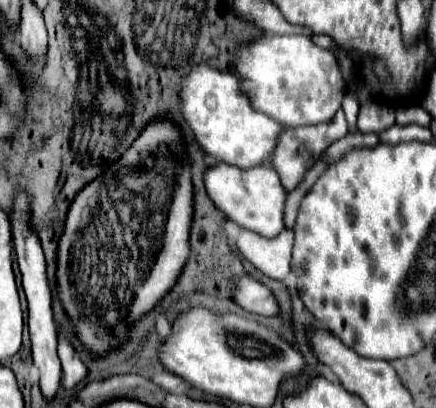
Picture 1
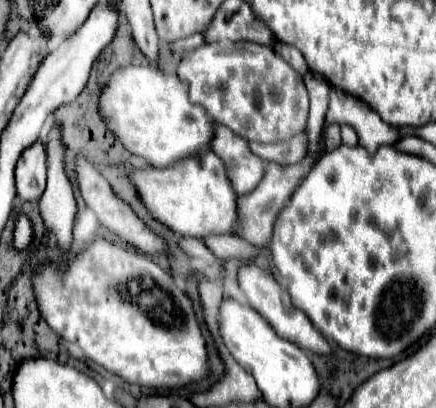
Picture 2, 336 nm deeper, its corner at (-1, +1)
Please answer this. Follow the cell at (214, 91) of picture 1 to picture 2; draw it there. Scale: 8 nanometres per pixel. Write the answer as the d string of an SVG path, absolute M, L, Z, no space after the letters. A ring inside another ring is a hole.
M128 66L122 70L116 70L106 88L100 96L100 112L106 118L108 128L120 138L126 150L130 150L136 156L146 158L156 168L166 168L186 156L210 150L210 140L214 134L214 120L206 116L204 108L198 108L198 104L190 104L186 96L186 84L178 80L176 74L168 74L162 68L154 66Z

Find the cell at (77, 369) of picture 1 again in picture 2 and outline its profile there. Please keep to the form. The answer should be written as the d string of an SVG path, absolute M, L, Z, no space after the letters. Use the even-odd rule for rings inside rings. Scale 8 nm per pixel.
M58 122L50 124L46 138L48 138L48 186L38 200L40 216L44 220L46 230L56 236L60 252L66 254L72 246L72 224L74 224L74 216L76 216L76 200L74 200L74 194L72 194L72 184L70 184L70 180L66 176L66 170L64 170L66 148L64 148L64 142L62 142L62 130L60 130Z

